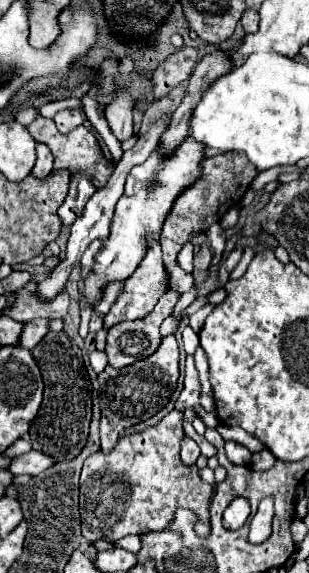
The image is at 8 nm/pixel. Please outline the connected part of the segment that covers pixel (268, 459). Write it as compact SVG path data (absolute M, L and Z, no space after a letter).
M265 448L261 450L261 454L257 454L257 460L251 460L251 468L259 468L259 470L267 470L277 462L277 458Z

